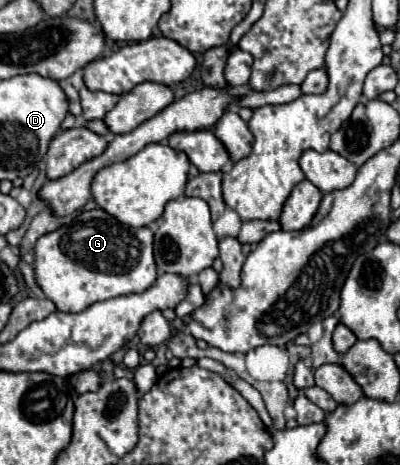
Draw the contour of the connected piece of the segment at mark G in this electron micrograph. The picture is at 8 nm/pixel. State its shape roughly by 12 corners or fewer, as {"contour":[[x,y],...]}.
{"contour":[[103,209],[35,243],[59,311],[143,293],[153,231]]}

